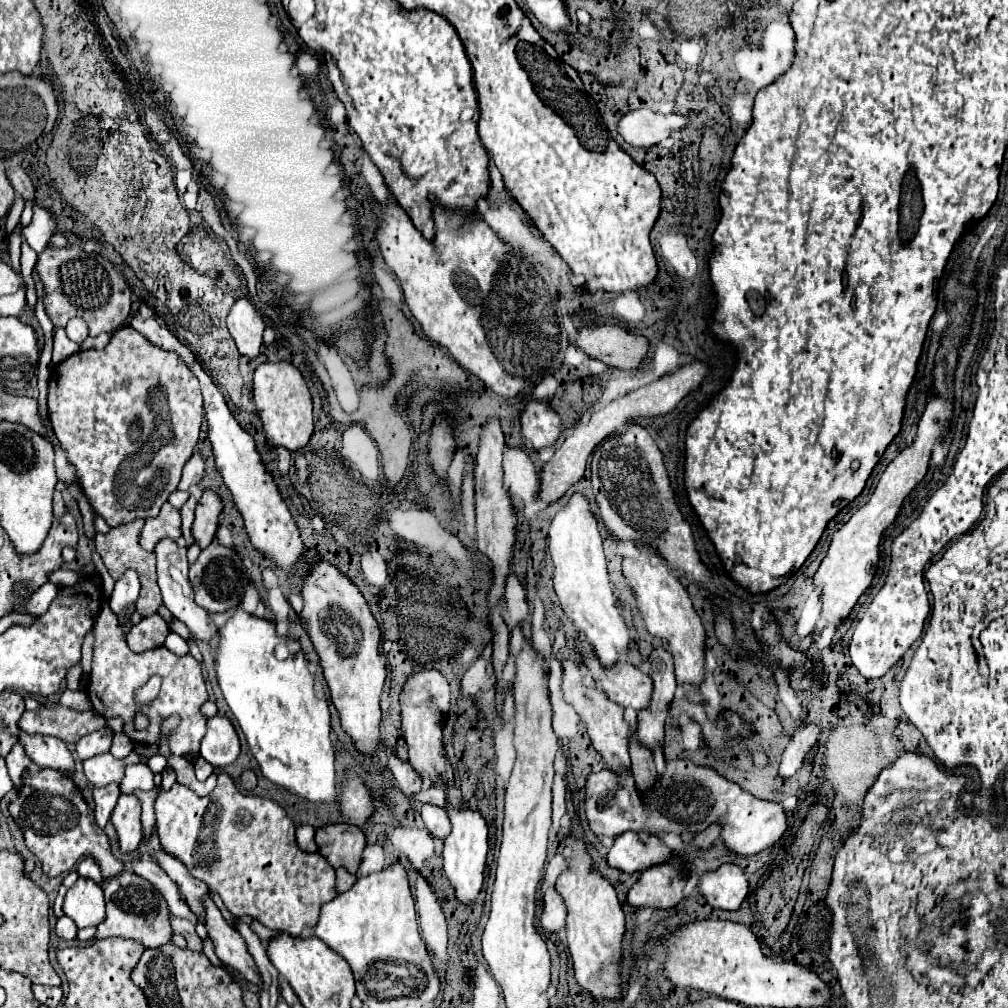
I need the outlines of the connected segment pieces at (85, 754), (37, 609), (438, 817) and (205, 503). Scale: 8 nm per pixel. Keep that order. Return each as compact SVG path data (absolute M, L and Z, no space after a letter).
M96 731L96 733L84 735L76 743L76 753L84 761L84 759L90 759L90 757L96 757L96 755L102 755L102 753L110 751L110 745L112 745L112 731L108 731L108 733L106 731Z
M44 583L30 599L26 605L26 613L30 615L44 615L44 611L48 611L52 599L56 599L58 595L58 587L54 583Z
M430 803L422 805L420 809L420 815L422 815L422 821L426 825L426 829L438 837L438 839L444 839L444 835L448 835L450 831L450 823L448 823L448 813L442 809L442 807L434 807Z
M204 491L202 499L196 505L196 519L192 525L192 537L196 545L208 547L216 535L218 527L218 515L222 511L222 501L216 493Z

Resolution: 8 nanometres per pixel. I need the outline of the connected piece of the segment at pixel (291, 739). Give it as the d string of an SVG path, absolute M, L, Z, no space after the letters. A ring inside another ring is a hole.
M242 609L234 611L234 617L228 619L218 635L218 683L248 739L262 775L304 801L336 807L338 783L330 743L330 711L328 703L314 693L314 677L300 645L292 639L278 637L270 621L252 617ZM282 641L288 645L290 655L278 661L274 647Z

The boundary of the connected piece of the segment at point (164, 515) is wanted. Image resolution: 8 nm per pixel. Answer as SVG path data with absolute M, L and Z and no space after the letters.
M164 503L158 517L146 519L146 525L140 533L140 547L144 547L144 551L154 551L160 539L178 541L180 535L180 513L170 503Z

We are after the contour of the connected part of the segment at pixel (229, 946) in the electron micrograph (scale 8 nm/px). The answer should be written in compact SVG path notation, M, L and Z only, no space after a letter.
M206 899L204 905L206 905L206 929L208 929L210 939L214 941L216 955L226 965L236 969L244 979L262 987L260 971L258 971L252 955L248 955L248 947L246 947L242 935L222 917L218 907L210 899Z

